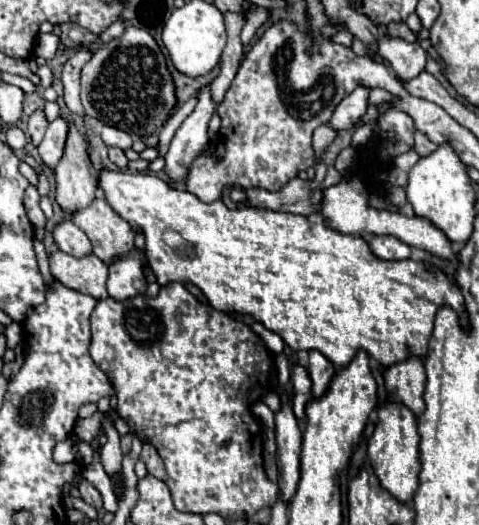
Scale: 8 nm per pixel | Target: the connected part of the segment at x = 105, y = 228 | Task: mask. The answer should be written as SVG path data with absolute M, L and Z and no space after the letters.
M102 196L90 206L70 212L68 218L90 238L92 252L106 264L120 254L128 254L134 246L130 224L118 216Z

